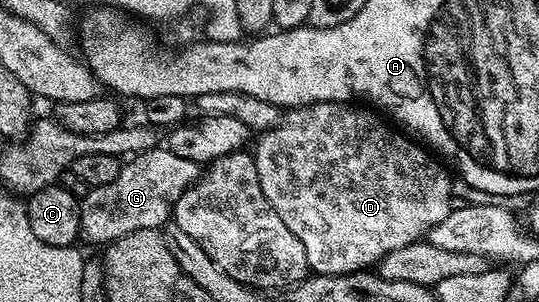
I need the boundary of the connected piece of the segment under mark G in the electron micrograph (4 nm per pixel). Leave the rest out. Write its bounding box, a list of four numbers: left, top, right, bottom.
[80,146,202,246]

